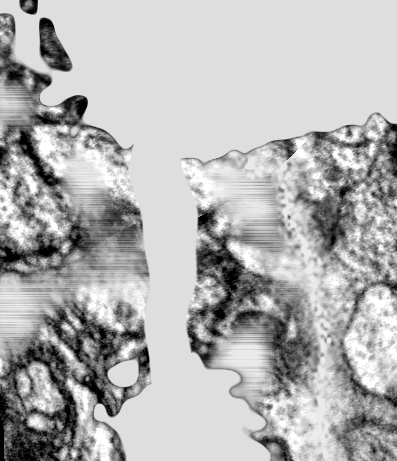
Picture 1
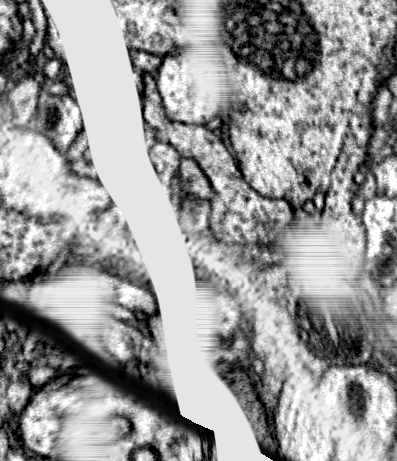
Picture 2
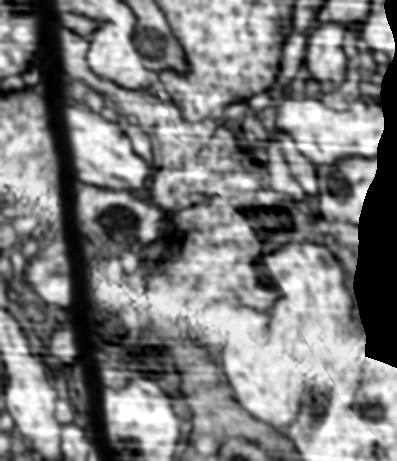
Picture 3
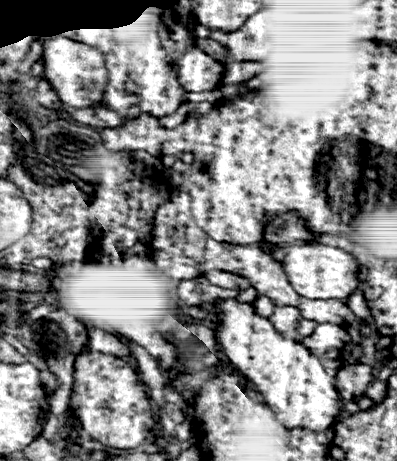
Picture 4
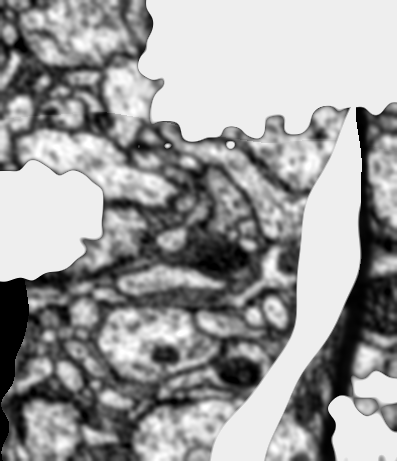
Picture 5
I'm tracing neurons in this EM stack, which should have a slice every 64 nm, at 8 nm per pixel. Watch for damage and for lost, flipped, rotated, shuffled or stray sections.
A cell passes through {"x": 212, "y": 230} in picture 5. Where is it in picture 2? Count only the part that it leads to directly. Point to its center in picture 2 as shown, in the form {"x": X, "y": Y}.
{"x": 195, "y": 185}

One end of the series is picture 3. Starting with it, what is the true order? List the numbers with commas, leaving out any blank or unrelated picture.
3, 1, 4, 2, 5

